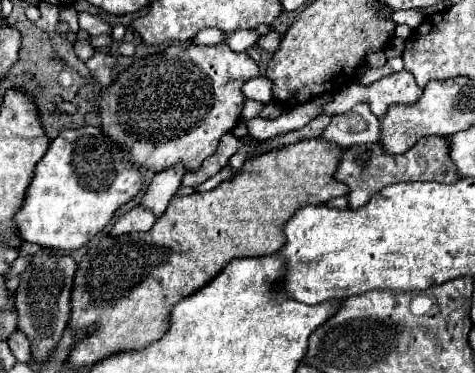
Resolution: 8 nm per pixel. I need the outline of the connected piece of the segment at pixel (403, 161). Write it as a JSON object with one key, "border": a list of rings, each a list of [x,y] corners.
{"border":[[[421,137],[413,149],[407,149],[401,155],[385,155],[377,143],[373,145],[353,145],[347,147],[339,165],[335,169],[335,179],[349,187],[347,199],[351,209],[359,209],[369,201],[371,195],[379,193],[385,185],[399,181],[439,181],[451,183],[457,181],[459,175],[449,159],[449,149],[445,137]]]}

